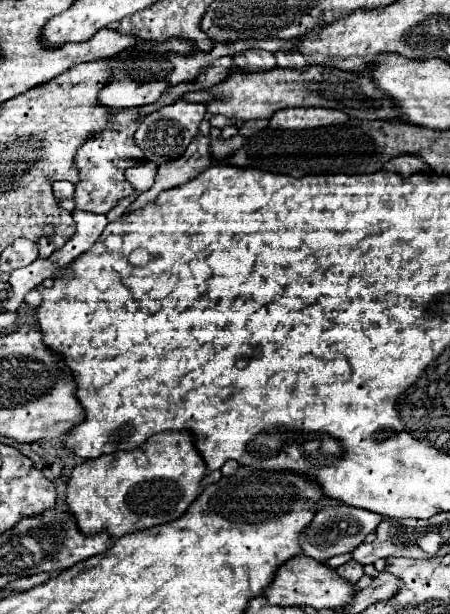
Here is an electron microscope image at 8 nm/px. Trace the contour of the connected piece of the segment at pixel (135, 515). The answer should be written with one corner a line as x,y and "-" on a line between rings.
187,431
157,433
143,447
135,451
117,451
111,455
101,455
97,459
85,461
83,465
75,467
67,483
65,501
81,533
93,535
107,531
111,539
119,539
119,535
127,535
137,529
151,529
179,519
199,495
205,471
207,471
205,463
193,445
193,435
189,435

